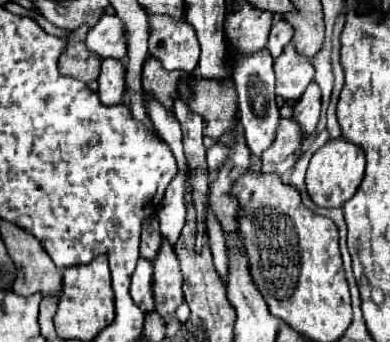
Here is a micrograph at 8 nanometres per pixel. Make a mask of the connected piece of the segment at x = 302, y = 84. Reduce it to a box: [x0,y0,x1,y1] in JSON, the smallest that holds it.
[274,44,314,102]

